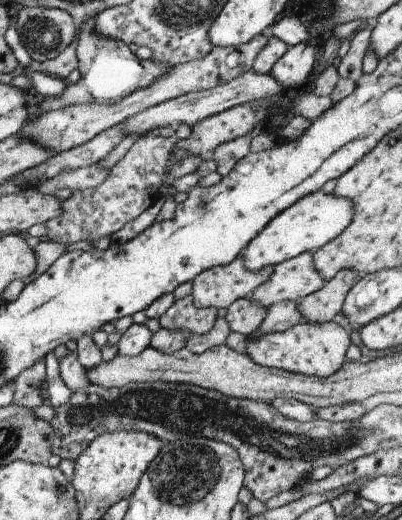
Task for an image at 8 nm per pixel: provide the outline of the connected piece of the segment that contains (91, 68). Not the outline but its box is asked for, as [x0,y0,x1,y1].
[37,17,173,112]

